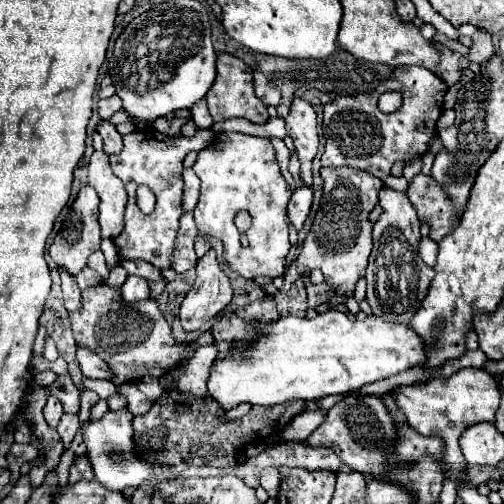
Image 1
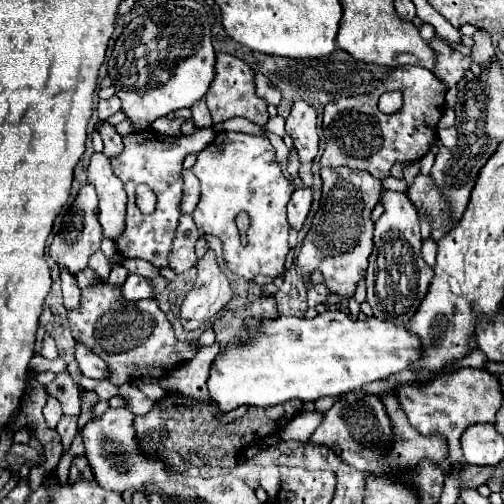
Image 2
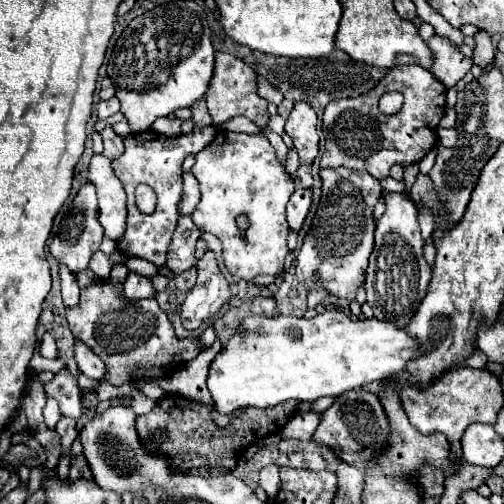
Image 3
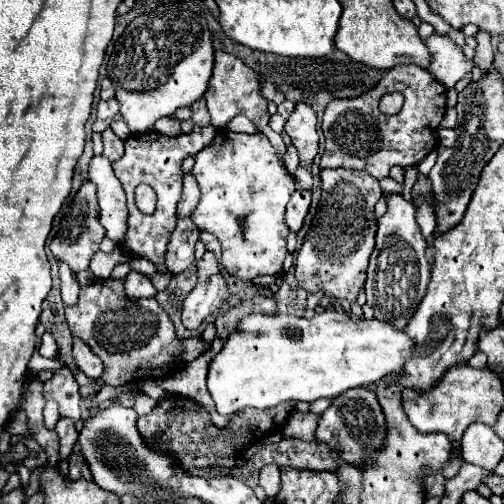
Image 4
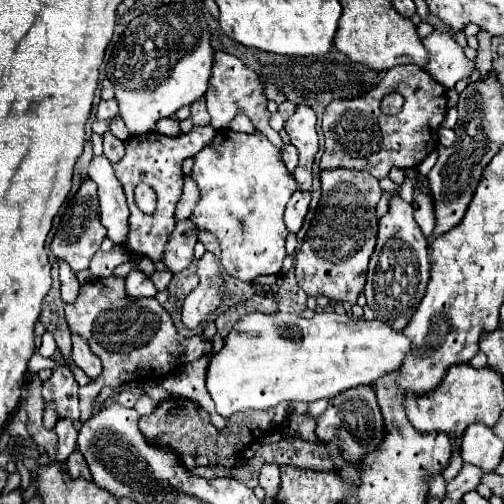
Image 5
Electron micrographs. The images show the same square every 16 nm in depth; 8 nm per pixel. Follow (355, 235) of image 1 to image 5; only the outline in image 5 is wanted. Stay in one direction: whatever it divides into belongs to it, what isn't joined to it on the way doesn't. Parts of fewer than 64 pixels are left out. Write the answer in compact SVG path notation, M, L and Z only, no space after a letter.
M348 168L322 170L320 180L322 198L302 248L296 254L294 274L308 296L324 294L328 298L354 304L366 284L368 260L376 246L376 204L382 196L382 188L368 172Z

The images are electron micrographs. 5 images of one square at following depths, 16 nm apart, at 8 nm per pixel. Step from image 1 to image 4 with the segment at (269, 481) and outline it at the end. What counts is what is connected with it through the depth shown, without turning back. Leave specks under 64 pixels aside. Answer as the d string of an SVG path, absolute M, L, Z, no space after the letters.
M276 464L264 466L260 470L260 486L264 488L268 498L276 498L280 490L280 468Z

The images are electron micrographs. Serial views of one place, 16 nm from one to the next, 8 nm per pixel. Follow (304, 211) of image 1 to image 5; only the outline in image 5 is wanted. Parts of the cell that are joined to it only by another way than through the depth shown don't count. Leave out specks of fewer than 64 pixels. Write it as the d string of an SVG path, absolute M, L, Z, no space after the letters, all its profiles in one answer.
M296 190L290 198L290 202L286 206L286 214L284 214L284 222L290 232L298 232L302 228L308 206L310 206L310 192Z

